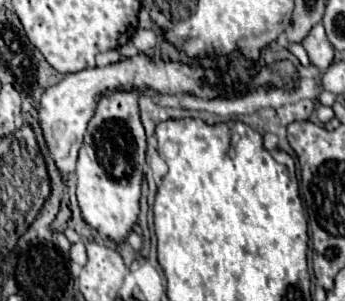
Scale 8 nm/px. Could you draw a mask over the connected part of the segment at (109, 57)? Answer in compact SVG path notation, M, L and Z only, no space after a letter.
M107 50L107 52L97 54L97 66L109 66L109 64L119 62L119 60L121 60L121 56L117 50Z

